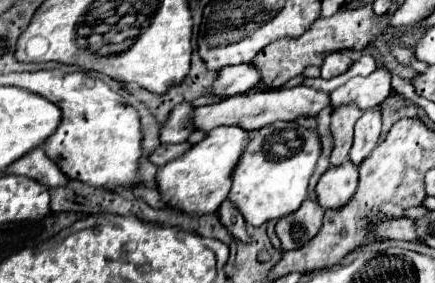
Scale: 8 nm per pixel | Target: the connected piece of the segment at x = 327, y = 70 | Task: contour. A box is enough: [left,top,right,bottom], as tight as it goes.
[321,53,353,79]

